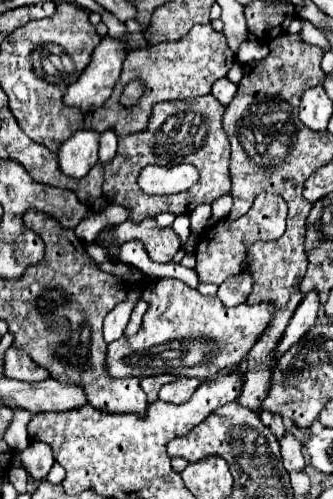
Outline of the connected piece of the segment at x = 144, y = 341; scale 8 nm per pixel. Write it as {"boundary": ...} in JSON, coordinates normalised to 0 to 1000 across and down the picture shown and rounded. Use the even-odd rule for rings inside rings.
{"boundary":[[[471,561],[429,579],[423,593],[447,617],[429,633],[423,657],[405,673],[357,677],[327,689],[321,737],[339,758],[351,754],[580,754],[598,762],[646,758],[670,737],[706,737],[730,713],[760,697],[802,649],[820,641],[820,609],[718,609],[676,617],[652,593],[610,593],[544,561]],[[586,693],[616,705],[616,721],[574,729],[574,701]]]}

